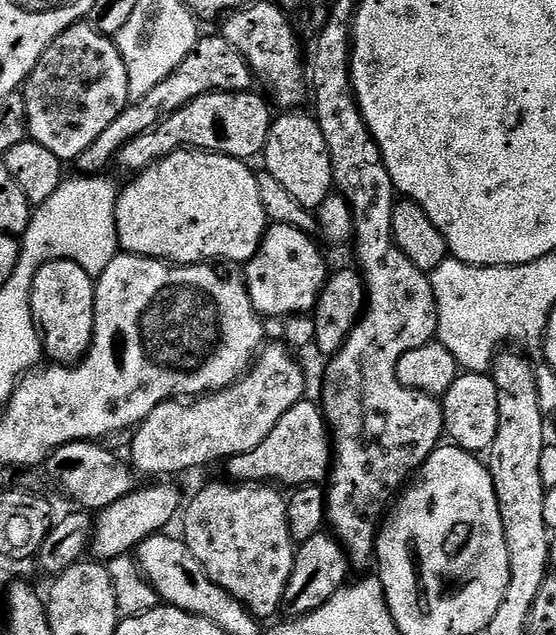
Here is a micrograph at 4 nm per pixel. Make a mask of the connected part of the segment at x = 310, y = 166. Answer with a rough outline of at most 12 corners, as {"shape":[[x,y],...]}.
{"shape":[[277,114],[263,166],[300,204],[333,190],[315,114]]}

